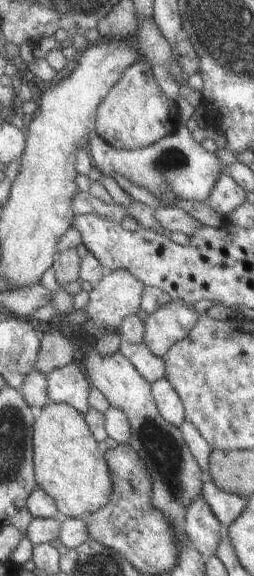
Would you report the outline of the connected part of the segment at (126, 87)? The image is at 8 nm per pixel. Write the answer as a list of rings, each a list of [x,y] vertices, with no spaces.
[[[138,59],[122,71],[96,108],[94,136],[98,136],[112,147],[133,150],[143,148],[161,137],[173,133],[179,119],[176,101],[168,99],[168,96],[162,93],[152,75],[152,68],[146,60]]]

